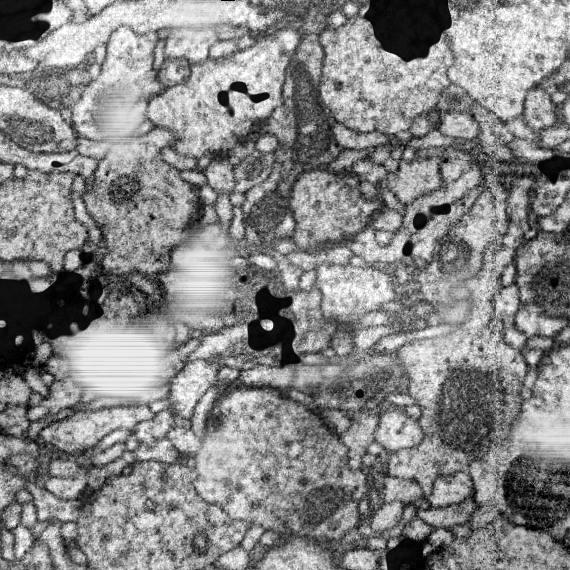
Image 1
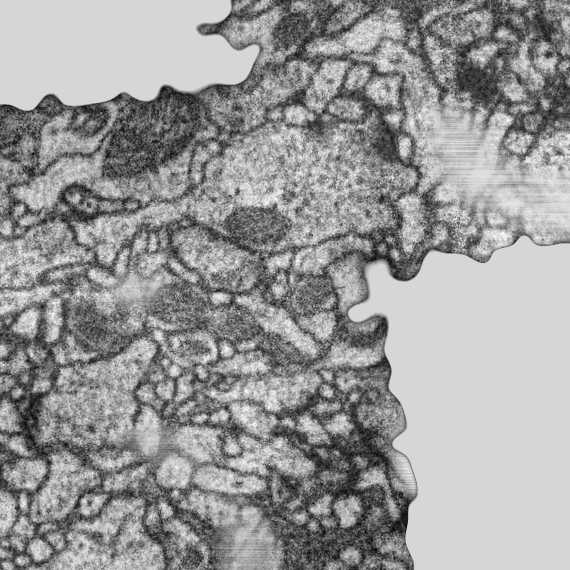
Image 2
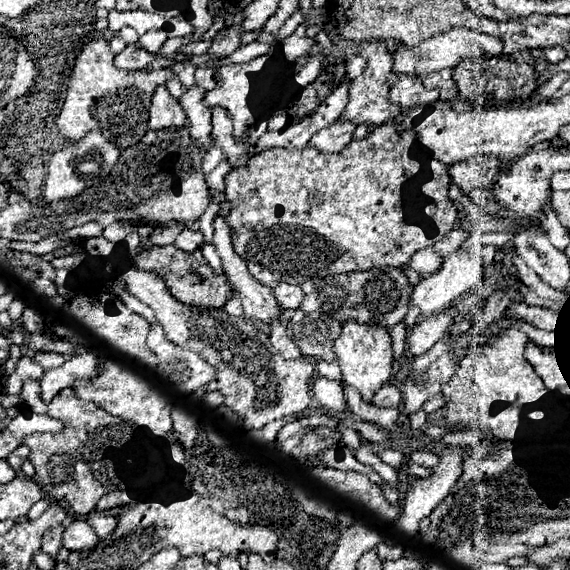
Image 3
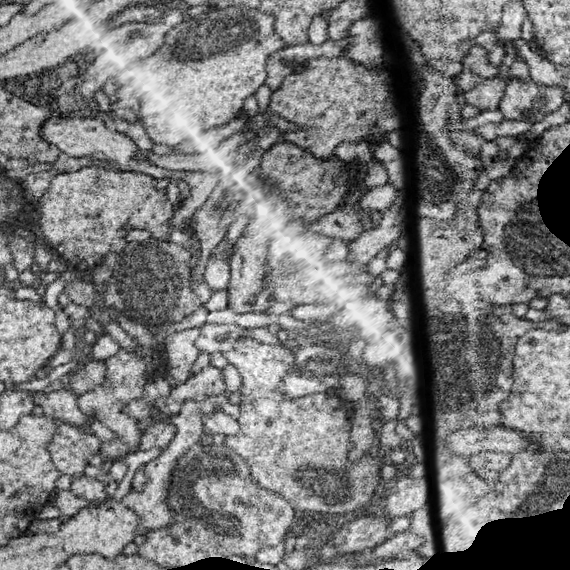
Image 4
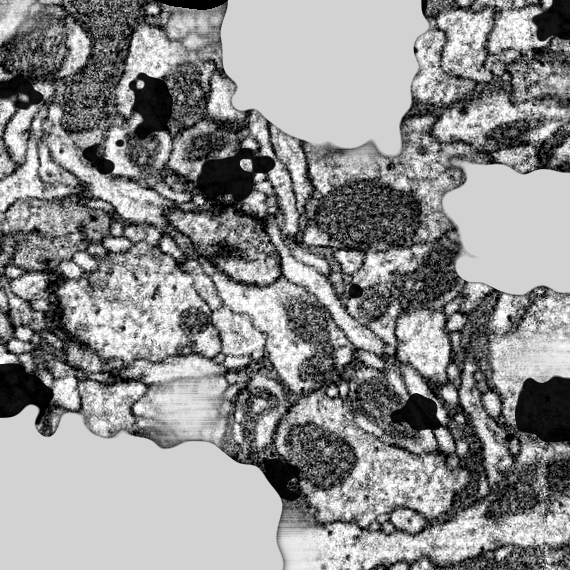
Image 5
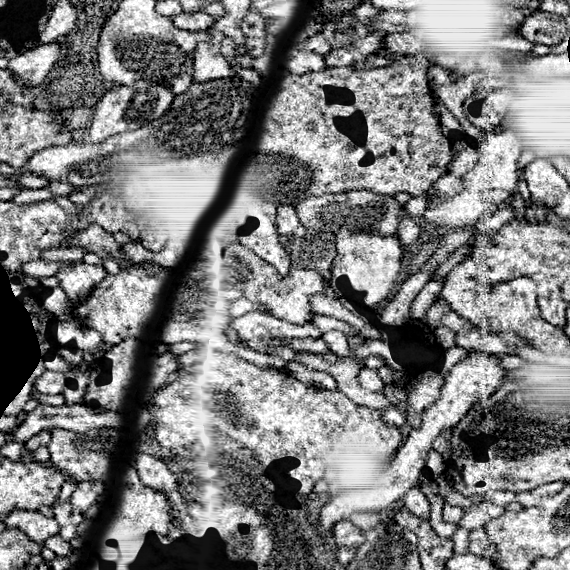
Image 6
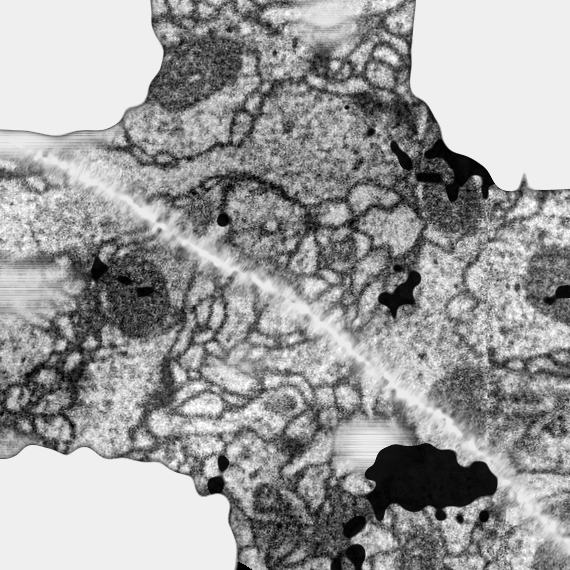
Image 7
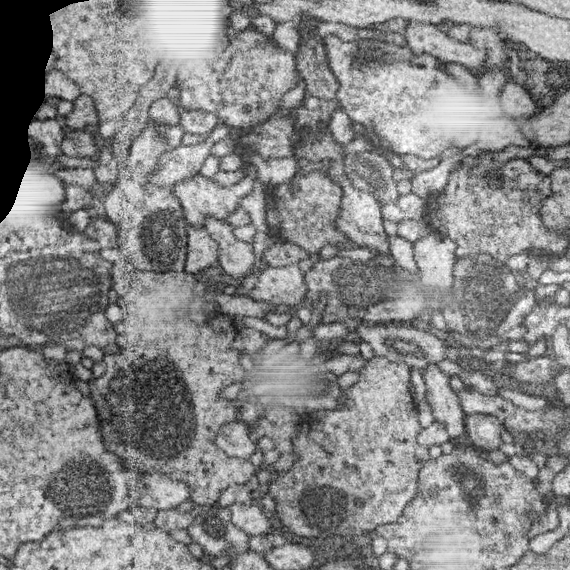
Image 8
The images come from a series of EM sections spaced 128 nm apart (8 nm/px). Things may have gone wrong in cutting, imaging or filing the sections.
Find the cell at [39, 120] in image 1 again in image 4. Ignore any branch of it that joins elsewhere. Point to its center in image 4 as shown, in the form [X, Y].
[90, 138]

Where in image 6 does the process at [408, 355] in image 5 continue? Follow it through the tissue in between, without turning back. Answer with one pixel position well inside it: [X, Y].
[367, 262]

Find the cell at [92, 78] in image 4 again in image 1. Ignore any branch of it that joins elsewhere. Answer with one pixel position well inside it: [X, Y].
[194, 44]

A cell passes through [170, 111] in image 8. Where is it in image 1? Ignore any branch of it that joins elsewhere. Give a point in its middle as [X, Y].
[461, 126]

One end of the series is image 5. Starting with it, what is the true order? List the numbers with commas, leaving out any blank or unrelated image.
5, 3, 6, 2, 7, 4, 8, 1

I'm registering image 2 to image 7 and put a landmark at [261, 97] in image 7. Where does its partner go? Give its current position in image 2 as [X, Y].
[229, 140]

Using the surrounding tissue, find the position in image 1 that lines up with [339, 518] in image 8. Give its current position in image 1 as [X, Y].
[289, 523]

